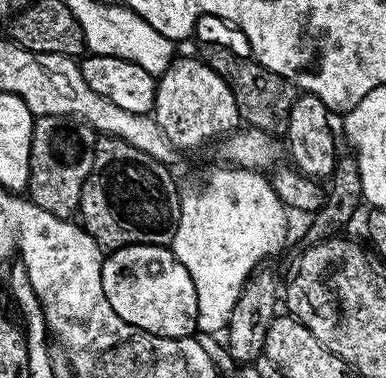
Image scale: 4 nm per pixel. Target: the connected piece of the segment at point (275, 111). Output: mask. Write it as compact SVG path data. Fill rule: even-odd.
M208 44L198 52L198 56L210 66L210 70L214 70L224 79L226 86L230 86L234 102L238 102L238 114L247 127L268 132L277 138L287 133L290 106L294 106L298 95L295 84L282 78L282 74L274 74L274 70L266 70L266 66L259 64L255 58L231 52L224 44Z

